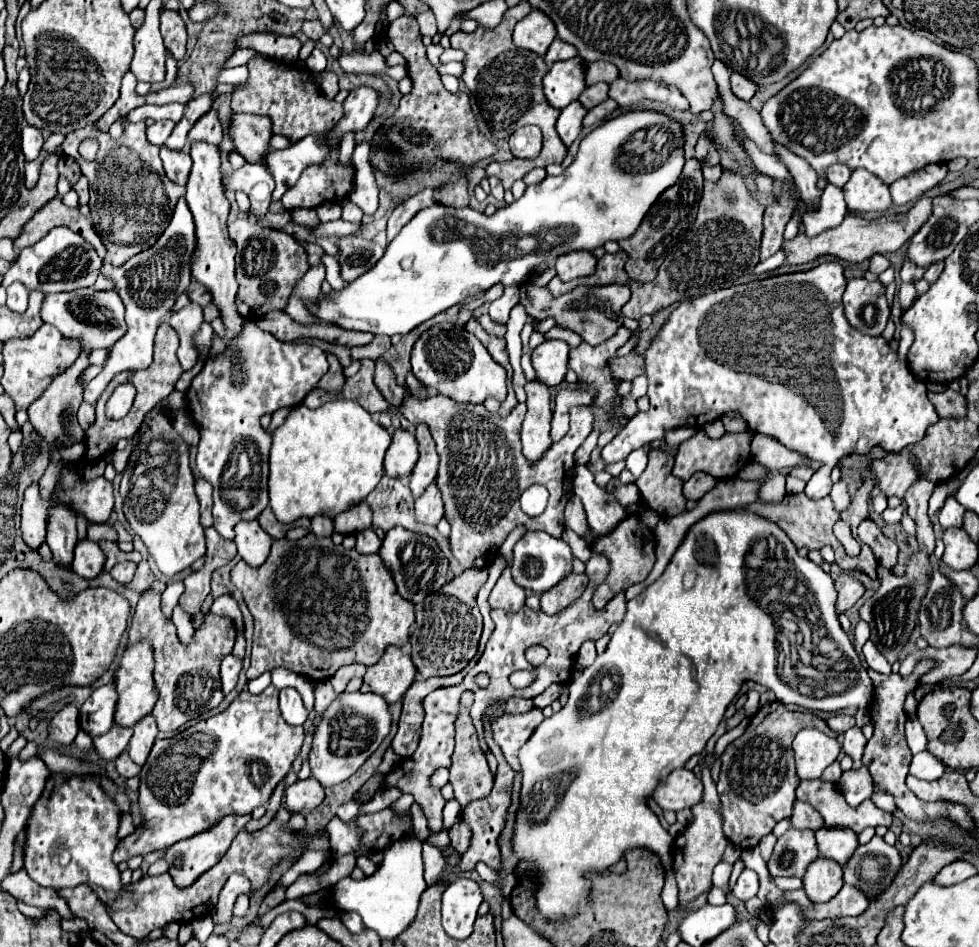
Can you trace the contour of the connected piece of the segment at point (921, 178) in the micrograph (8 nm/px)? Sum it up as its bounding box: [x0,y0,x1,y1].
[890,163,948,205]

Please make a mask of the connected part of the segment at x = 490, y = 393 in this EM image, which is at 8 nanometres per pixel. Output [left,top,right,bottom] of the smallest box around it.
[410,325,506,403]

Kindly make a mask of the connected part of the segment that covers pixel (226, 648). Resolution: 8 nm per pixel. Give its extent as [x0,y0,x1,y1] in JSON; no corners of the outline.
[130,589,236,731]

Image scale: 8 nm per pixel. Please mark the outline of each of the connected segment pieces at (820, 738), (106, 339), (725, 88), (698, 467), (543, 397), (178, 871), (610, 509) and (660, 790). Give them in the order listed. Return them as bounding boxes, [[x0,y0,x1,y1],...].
[[794,729,840,779],[42,287,128,349],[712,59,774,155],[672,431,752,481],[520,381,552,463],[166,815,252,887],[574,465,624,535],[652,769,702,811]]

